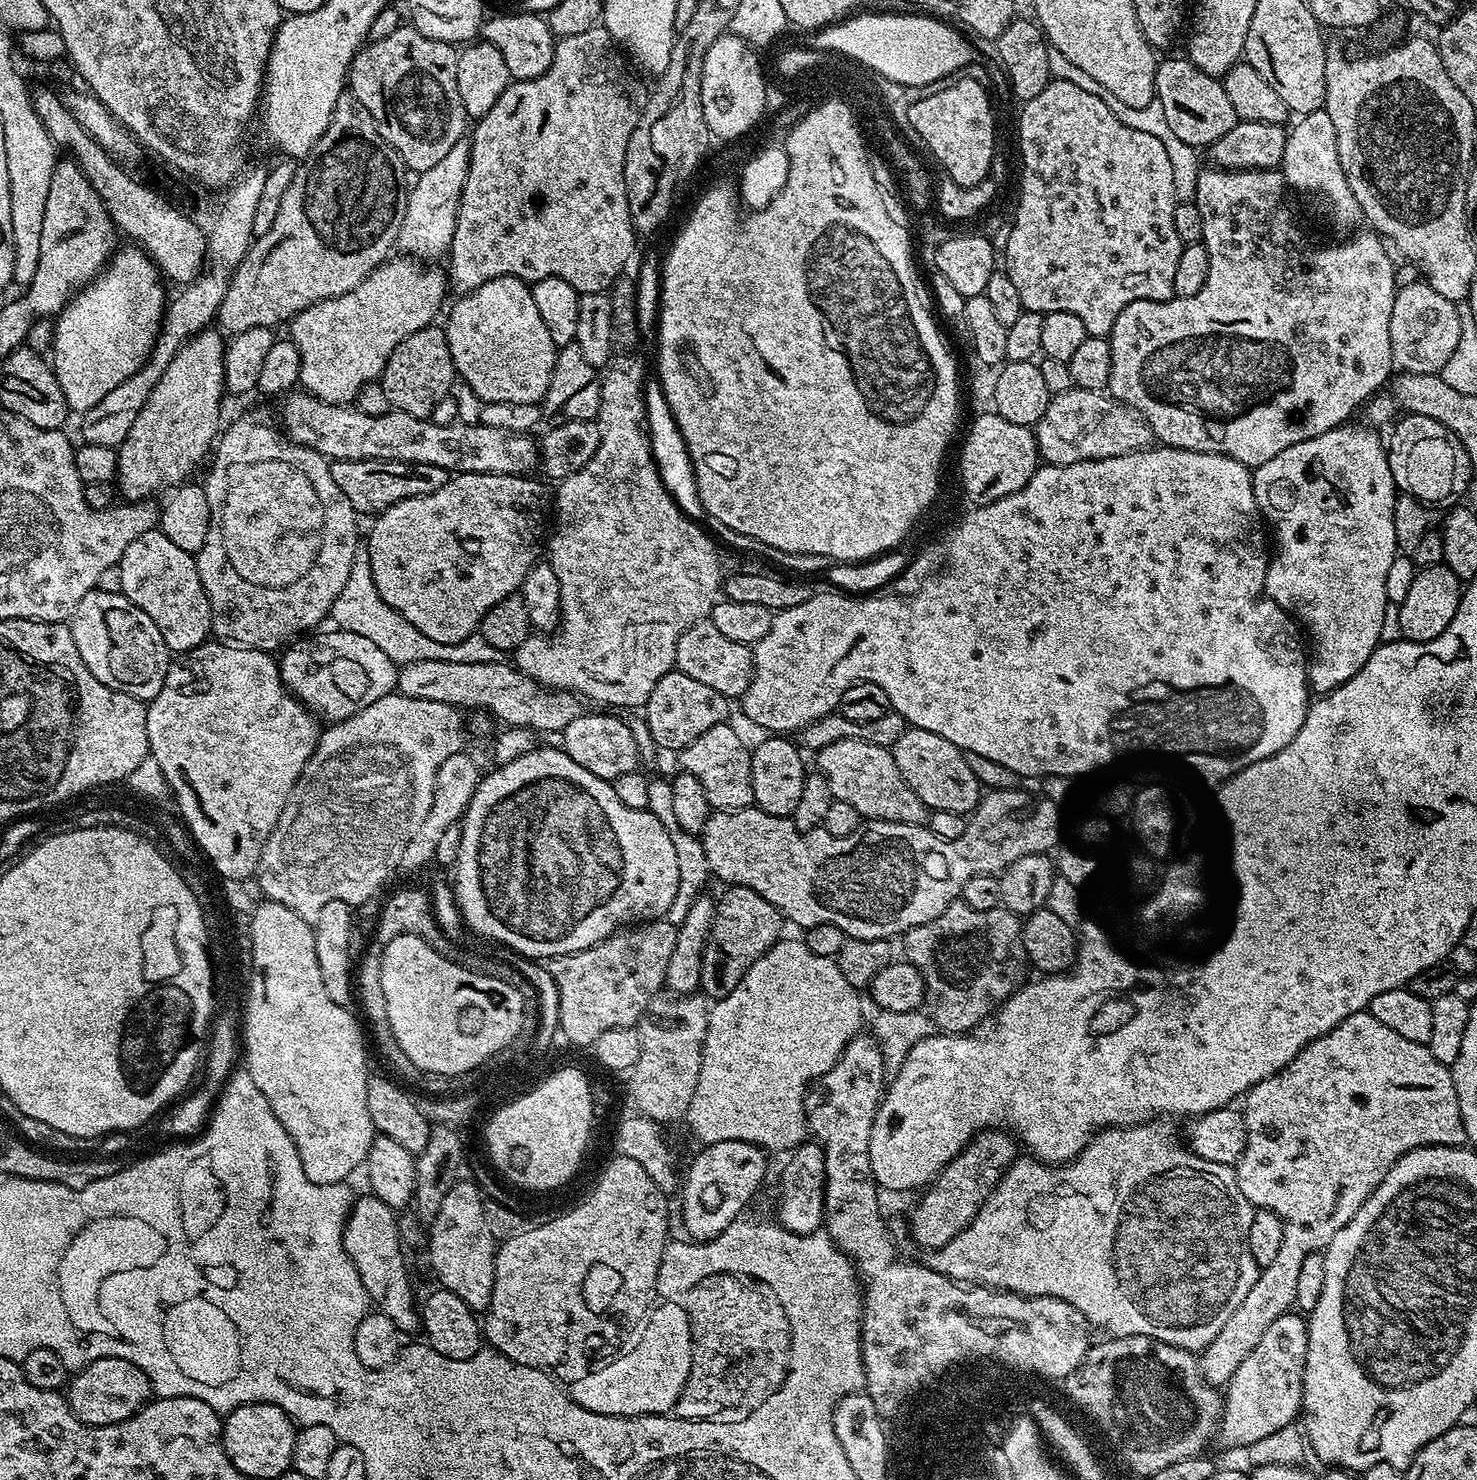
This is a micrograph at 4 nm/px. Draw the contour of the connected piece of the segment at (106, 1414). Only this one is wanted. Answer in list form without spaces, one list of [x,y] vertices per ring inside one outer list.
[[[113,1356],[98,1358],[94,1362],[90,1362],[86,1367],[79,1369],[66,1385],[66,1399],[70,1410],[84,1424],[93,1424],[94,1426],[117,1424],[130,1418],[149,1403],[153,1396],[152,1384],[148,1381],[148,1375],[138,1366],[134,1366],[134,1362],[126,1362],[126,1358],[114,1358]]]

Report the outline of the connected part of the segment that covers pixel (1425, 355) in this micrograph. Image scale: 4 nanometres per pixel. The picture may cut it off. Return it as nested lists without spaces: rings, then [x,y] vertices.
[[[1417,282],[1397,291],[1394,314],[1390,314],[1390,346],[1392,362],[1400,372],[1439,374],[1450,362],[1454,346],[1458,346],[1460,323],[1456,304],[1442,298],[1426,282]]]

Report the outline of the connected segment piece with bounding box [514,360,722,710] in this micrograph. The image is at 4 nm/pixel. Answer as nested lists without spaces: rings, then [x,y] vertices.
[[[632,360],[629,364],[620,364],[615,368],[615,366],[609,367],[607,371],[603,373],[601,382],[600,382],[600,414],[598,417],[600,425],[600,445],[598,450],[594,454],[594,458],[590,458],[590,462],[586,462],[586,466],[582,470],[578,470],[574,474],[570,474],[562,481],[559,481],[558,487],[560,488],[557,492],[554,492],[554,508],[557,508],[560,513],[556,516],[556,529],[551,532],[546,540],[546,560],[547,563],[551,564],[554,574],[558,574],[558,586],[560,587],[560,626],[558,631],[555,633],[554,639],[556,641],[551,644],[549,637],[544,634],[533,634],[528,637],[526,642],[522,642],[522,646],[518,646],[514,653],[514,664],[515,667],[519,668],[520,671],[524,672],[531,680],[536,680],[545,688],[555,688],[557,690],[563,690],[569,694],[575,694],[577,697],[583,698],[585,701],[593,700],[593,705],[596,706],[608,706],[604,704],[610,704],[611,709],[620,710],[616,708],[636,708],[636,710],[643,709],[644,703],[650,698],[650,690],[654,690],[654,686],[658,686],[658,678],[662,678],[666,673],[673,671],[675,662],[676,662],[676,647],[678,646],[678,638],[687,630],[690,626],[694,626],[700,620],[709,619],[712,615],[712,608],[716,603],[721,599],[722,596],[722,575],[720,576],[720,556],[716,553],[716,546],[718,546],[717,541],[713,539],[711,535],[703,528],[704,532],[697,521],[692,520],[686,515],[677,506],[675,498],[669,494],[666,486],[663,485],[662,478],[659,477],[659,472],[655,466],[655,458],[652,457],[651,442],[649,440],[648,433],[645,428],[645,408],[644,408],[644,385],[646,379],[646,372],[644,368],[639,364],[638,361]]]

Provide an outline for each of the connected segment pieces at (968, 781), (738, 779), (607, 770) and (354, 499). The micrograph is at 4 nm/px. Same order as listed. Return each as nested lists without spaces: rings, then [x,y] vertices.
[[[908,726],[890,751],[902,778],[906,778],[906,786],[910,786],[914,794],[918,794],[925,809],[968,814],[980,803],[982,785],[978,778],[974,778],[974,770],[970,770],[967,755],[958,746],[946,742],[946,738],[930,730]]]
[[[725,722],[714,726],[714,730],[706,730],[702,738],[694,738],[690,746],[679,753],[679,767],[683,771],[694,774],[698,782],[702,782],[702,790],[706,790],[706,798],[713,809],[732,812],[736,808],[751,808],[754,804],[754,786],[752,785],[752,775],[750,774],[750,762],[752,754],[749,745],[744,745],[744,740],[731,728],[731,723]]]
[[[592,710],[596,712],[585,711],[583,714],[575,716],[563,730],[562,747],[564,752],[570,758],[574,758],[574,762],[578,762],[578,766],[586,766],[586,770],[590,770],[590,774],[598,774],[598,778],[613,782],[622,774],[630,774],[637,771],[641,767],[640,751],[638,750],[638,742],[634,742],[634,734],[630,730],[628,720],[622,718],[619,720],[619,715],[607,716],[607,711]]]
[[[334,460],[328,469],[334,482],[338,482],[338,490],[346,494],[346,500],[358,514],[379,514],[406,498],[434,494],[434,490],[446,486],[450,479],[442,466],[403,464],[397,460]]]

